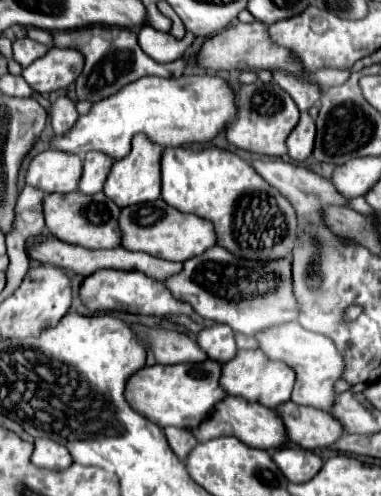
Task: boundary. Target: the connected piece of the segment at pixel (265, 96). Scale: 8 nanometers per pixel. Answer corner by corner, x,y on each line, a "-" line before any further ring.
261,80
253,84
241,84
241,88
237,90
237,116
227,126
227,140
247,152
265,156
283,156
287,152
285,138
297,126
297,122
299,122
299,110
293,98
283,88
279,88
273,82
265,84

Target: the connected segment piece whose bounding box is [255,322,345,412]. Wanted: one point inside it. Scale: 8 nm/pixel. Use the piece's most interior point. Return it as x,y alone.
318,364

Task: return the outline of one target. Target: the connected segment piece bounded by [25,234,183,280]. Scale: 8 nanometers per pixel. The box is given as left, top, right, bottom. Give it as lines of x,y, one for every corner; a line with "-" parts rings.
47,234
41,242
35,242
29,246
29,250
25,250
27,256
31,260
37,260
41,264
57,264
61,268
67,268
67,270
73,270
73,272
79,272
79,274
93,274
95,270
101,270
101,268
117,268
117,270
141,270
145,272
147,276
153,276
157,280
167,280
175,274
179,274
183,270
183,264
177,264
177,262
169,262
169,260
161,260
161,258
155,258
155,256
149,256
145,252
131,252
131,250
125,250
125,248
113,248
113,250
85,250
81,246
75,246
75,244
67,244
59,238
55,238
53,234

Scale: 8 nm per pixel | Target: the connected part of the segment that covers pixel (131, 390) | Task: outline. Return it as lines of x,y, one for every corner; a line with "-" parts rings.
203,360
199,364
171,364
171,366
145,366
141,372
133,374
127,384
127,400
137,412
143,412
149,420
153,420
159,428
181,426
187,430
195,430
219,402
219,378
223,372
223,364
217,360

